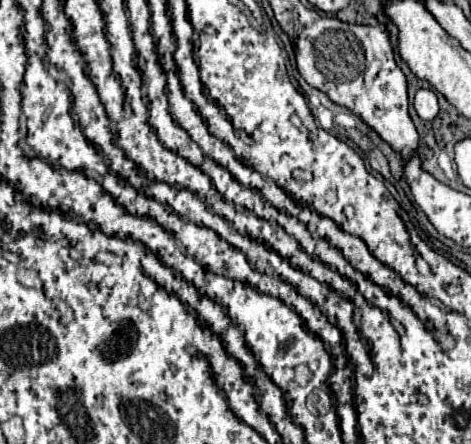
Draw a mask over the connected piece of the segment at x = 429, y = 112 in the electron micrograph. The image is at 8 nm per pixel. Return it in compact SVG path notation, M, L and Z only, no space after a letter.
M420 88L414 96L414 110L422 120L434 120L440 110L436 94L428 88Z

